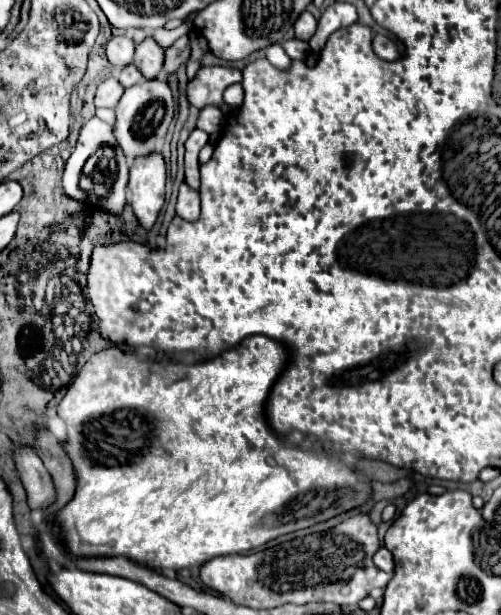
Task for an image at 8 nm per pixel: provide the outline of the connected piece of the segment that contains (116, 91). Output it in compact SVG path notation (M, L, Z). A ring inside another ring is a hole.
M107 78L99 84L97 94L95 94L95 106L97 108L115 108L119 98L123 94L121 84L115 78Z

